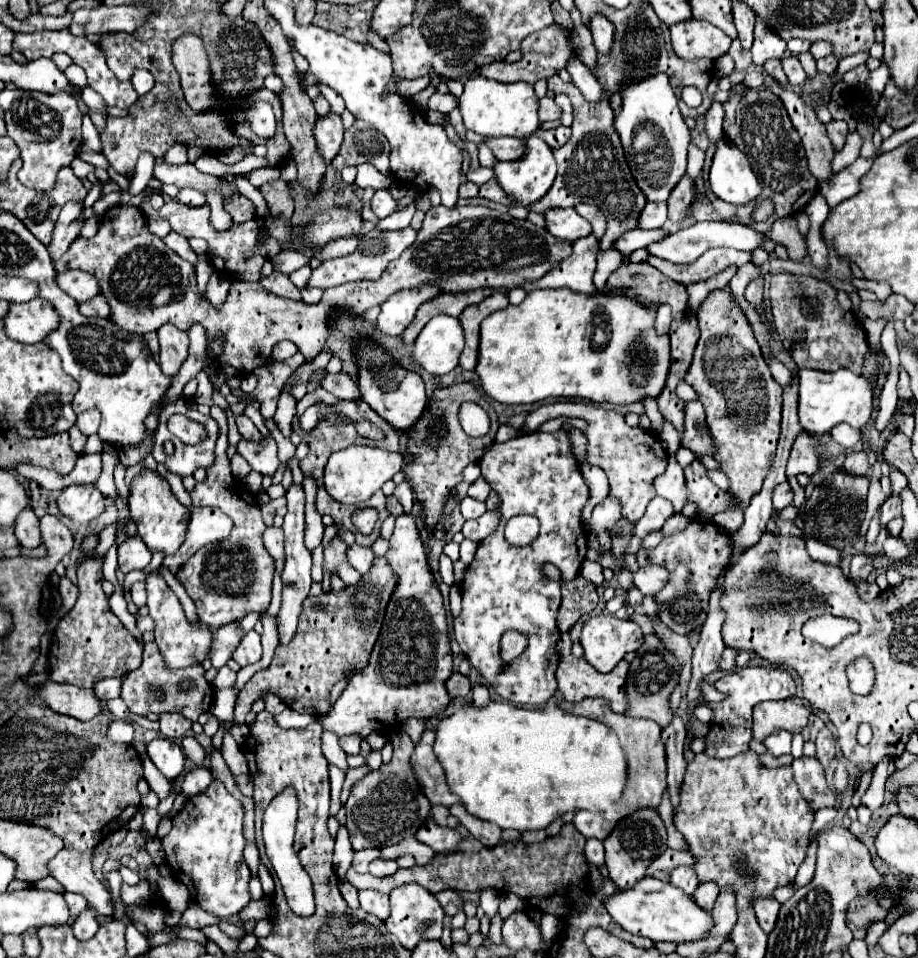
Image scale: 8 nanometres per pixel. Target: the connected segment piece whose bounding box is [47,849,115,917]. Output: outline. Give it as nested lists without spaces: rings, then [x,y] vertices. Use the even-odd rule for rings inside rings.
[[[61,849],[49,863],[49,875],[57,879],[65,891],[73,891],[83,895],[89,901],[89,907],[99,915],[115,915],[115,907],[107,885],[93,875],[91,869],[91,853],[73,853],[69,849]]]

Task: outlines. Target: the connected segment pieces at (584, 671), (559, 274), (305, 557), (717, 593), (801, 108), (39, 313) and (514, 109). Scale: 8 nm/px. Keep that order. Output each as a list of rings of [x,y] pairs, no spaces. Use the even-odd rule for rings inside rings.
[[[573,655],[563,657],[557,667],[557,685],[565,701],[577,703],[585,697],[599,697],[611,703],[615,713],[627,709],[625,701],[625,677],[629,671],[629,661],[619,661],[609,673],[597,673],[585,659]]]
[[[595,233],[577,239],[573,243],[571,257],[561,261],[541,281],[535,281],[533,285],[527,285],[523,289],[533,291],[533,289],[545,289],[545,287],[553,287],[553,289],[567,287],[575,293],[595,295],[597,289],[593,285],[593,273],[595,273],[597,251],[599,251],[599,239],[595,237]]]
[[[291,483],[291,487],[287,489],[287,515],[283,521],[283,531],[285,531],[285,569],[281,575],[283,581],[283,601],[281,601],[281,609],[277,613],[277,633],[279,633],[279,643],[287,645],[297,629],[297,619],[301,613],[301,603],[303,599],[309,595],[309,587],[313,583],[311,579],[311,551],[305,547],[305,493],[303,493],[303,485],[295,485]]]
[[[721,571],[721,575],[717,577],[717,585],[711,593],[711,599],[709,599],[709,611],[707,611],[707,621],[701,629],[701,639],[693,651],[693,677],[691,677],[691,683],[689,683],[689,713],[693,713],[693,707],[695,707],[695,701],[699,697],[699,681],[703,681],[705,675],[709,675],[711,671],[719,669],[719,659],[721,659],[721,653],[725,649],[725,643],[721,639],[721,625],[725,621],[725,609],[721,607],[721,595],[723,595],[723,581],[725,581],[725,571]]]
[[[785,89],[781,93],[781,99],[785,103],[785,109],[793,121],[793,127],[797,129],[801,137],[801,145],[807,155],[809,171],[823,181],[825,177],[831,177],[831,167],[829,161],[833,157],[833,145],[827,137],[825,125],[817,119],[815,111],[803,103],[799,93]]]
[[[39,297],[27,303],[11,303],[3,319],[5,333],[19,343],[39,343],[45,333],[57,327],[57,321],[59,315],[53,305]]]
[[[475,75],[465,83],[465,91],[459,97],[459,109],[467,129],[483,137],[525,137],[539,127],[539,103],[531,85],[525,83],[499,83]]]

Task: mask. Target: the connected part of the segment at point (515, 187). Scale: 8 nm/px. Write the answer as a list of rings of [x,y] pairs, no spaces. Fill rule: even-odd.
[[[529,137],[527,145],[525,145],[525,153],[517,161],[499,161],[493,171],[495,171],[495,177],[501,183],[501,187],[509,195],[513,195],[515,201],[517,201],[517,205],[513,205],[509,209],[509,213],[513,217],[517,217],[517,219],[525,219],[529,215],[529,211],[525,207],[531,205],[531,203],[535,203],[535,201],[539,201],[547,193],[549,185],[555,179],[557,167],[555,167],[555,159],[553,159],[553,153],[551,153],[549,145],[543,139]]]

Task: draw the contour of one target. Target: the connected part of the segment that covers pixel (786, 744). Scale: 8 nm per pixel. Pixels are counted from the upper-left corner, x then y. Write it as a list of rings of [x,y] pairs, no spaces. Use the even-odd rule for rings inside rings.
[[[777,731],[777,733],[771,733],[767,739],[765,739],[765,745],[769,749],[769,753],[773,757],[781,757],[785,753],[791,753],[791,735],[785,733],[785,731]]]

